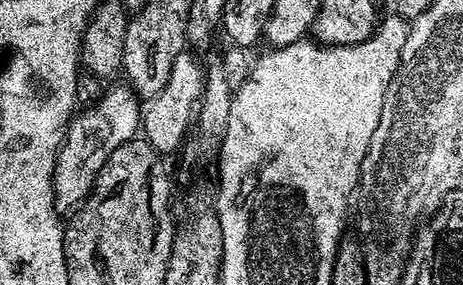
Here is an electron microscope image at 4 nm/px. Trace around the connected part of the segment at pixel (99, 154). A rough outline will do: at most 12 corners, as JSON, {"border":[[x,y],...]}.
{"border":[[110,88],[73,114],[52,174],[57,212],[75,212],[142,103]]}

